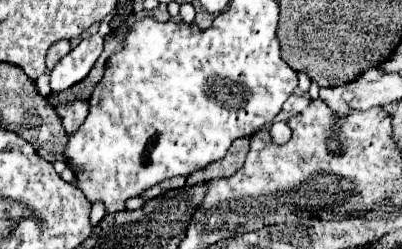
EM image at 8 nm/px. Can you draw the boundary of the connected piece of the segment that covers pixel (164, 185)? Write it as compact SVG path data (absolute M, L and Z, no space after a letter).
M248 137L242 139L242 141L234 141L234 145L230 147L230 153L226 153L226 157L222 161L214 161L214 165L208 165L206 169L200 169L198 173L190 173L186 177L174 177L170 181L162 181L162 183L146 189L146 193L142 193L142 195L144 197L156 197L156 195L162 195L162 193L166 193L170 189L206 183L206 181L218 179L218 177L230 177L244 165L248 147L250 147L250 139Z

